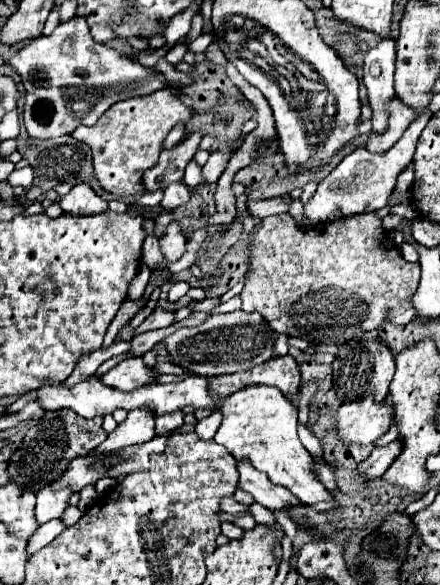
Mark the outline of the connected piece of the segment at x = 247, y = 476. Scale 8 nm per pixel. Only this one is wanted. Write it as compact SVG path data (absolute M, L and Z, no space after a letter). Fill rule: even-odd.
M238 460L238 488L248 492L254 502L266 506L268 510L286 510L288 506L298 504L300 500L294 498L294 494L278 484L272 484L266 474L258 472L250 460Z

